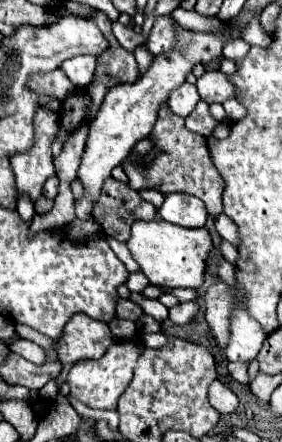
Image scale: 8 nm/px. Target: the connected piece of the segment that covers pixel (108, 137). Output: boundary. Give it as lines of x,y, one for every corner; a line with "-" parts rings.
178,27
178,29
180,29
178,31
180,33
180,49
154,57
150,69
138,79
138,83
132,83
132,85
126,83
126,85
112,87
106,93
96,119
90,123
90,133
88,133
82,163
78,169
78,179
84,187
84,197
80,197
74,203
78,219
92,217
94,203
98,201
102,185
110,177
112,167
120,165
122,159
130,153
130,149
140,139
148,137
148,133
152,131
152,127
156,123
156,113
158,113
160,105
166,103
168,93
186,81
186,75
192,71
192,67
196,63
206,65
222,55
222,47
224,47
222,37
208,35
208,33
194,33
194,31
186,31
182,27

